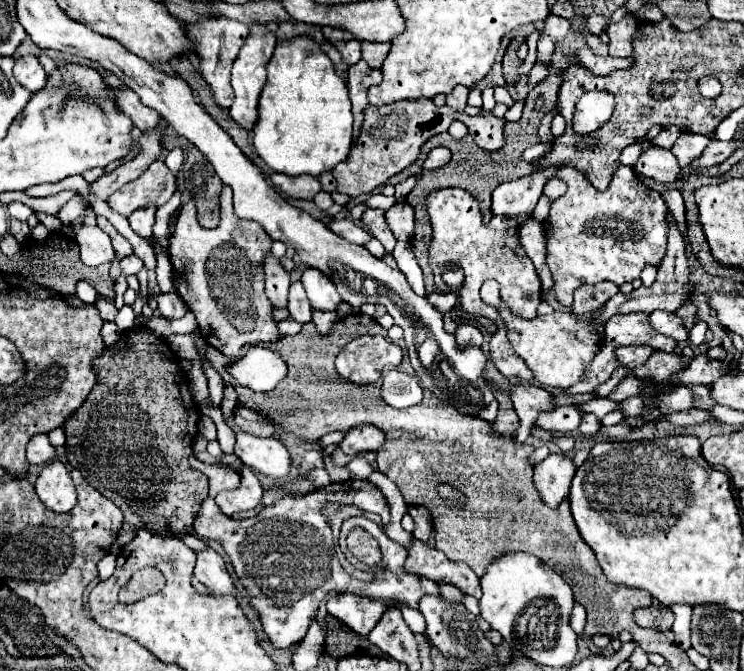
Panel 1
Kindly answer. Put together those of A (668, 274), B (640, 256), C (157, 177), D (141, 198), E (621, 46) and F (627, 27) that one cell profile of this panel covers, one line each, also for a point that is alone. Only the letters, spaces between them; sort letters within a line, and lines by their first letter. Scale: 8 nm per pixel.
A
B
C D
E F

